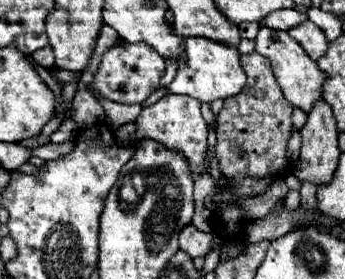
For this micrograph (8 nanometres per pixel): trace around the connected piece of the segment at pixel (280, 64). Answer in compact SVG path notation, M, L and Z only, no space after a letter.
M261 25L255 43L257 43L255 51L265 55L271 61L277 83L281 85L281 89L285 93L285 99L291 101L293 107L309 113L313 109L313 103L317 99L321 99L321 83L325 81L325 73L319 71L317 63L311 61L309 55L305 55L305 51L301 49L301 45L295 39L291 39L289 33L285 33L285 31L275 31L275 29Z

